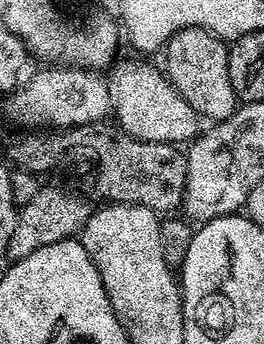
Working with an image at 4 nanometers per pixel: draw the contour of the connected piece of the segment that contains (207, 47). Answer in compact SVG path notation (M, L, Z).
M192 26L178 32L163 48L165 54L164 73L169 82L191 104L193 111L202 119L216 124L231 117L239 107L239 99L231 84L229 71L229 46L216 38L210 30Z

